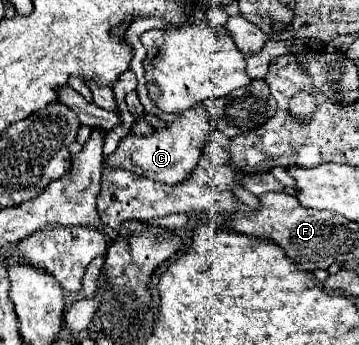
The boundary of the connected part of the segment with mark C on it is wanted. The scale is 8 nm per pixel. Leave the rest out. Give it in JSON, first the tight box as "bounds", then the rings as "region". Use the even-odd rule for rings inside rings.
{"bounds":[104,105,214,185],"region":[[[196,105],[196,109],[188,109],[180,113],[180,119],[174,121],[168,129],[158,129],[150,137],[140,135],[126,135],[120,139],[116,151],[104,159],[110,169],[124,169],[152,181],[160,181],[166,185],[180,185],[188,179],[188,175],[196,169],[196,159],[200,157],[208,135],[214,131],[214,123],[206,105]]]}

